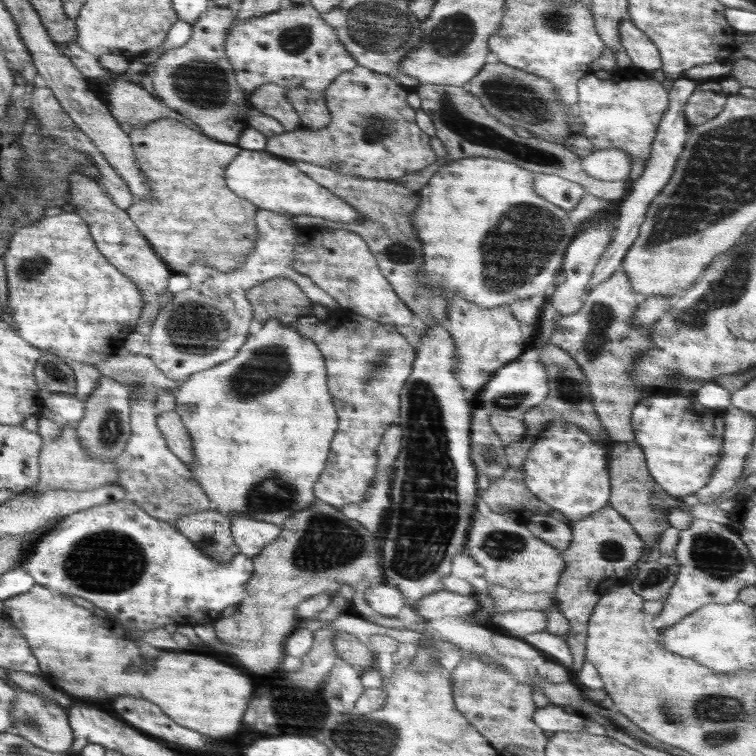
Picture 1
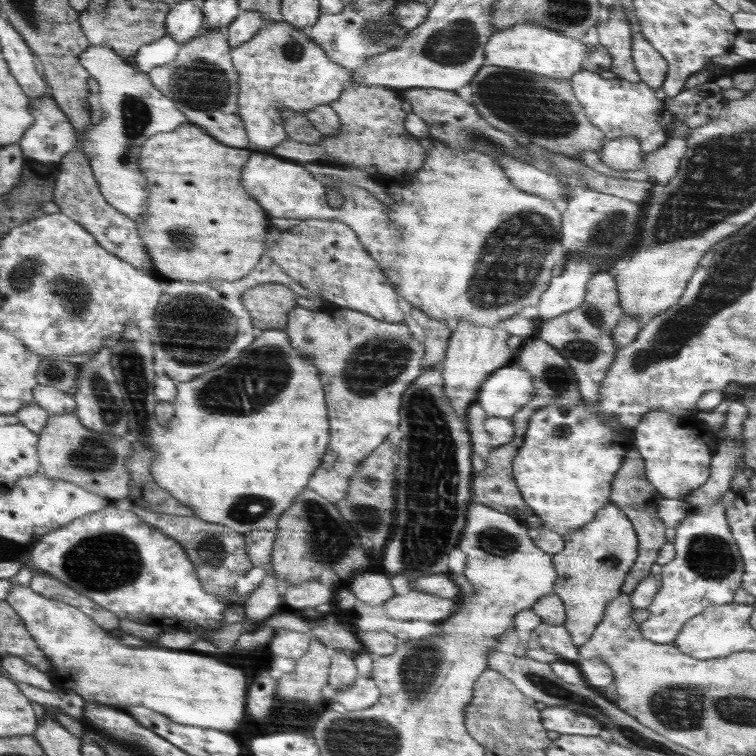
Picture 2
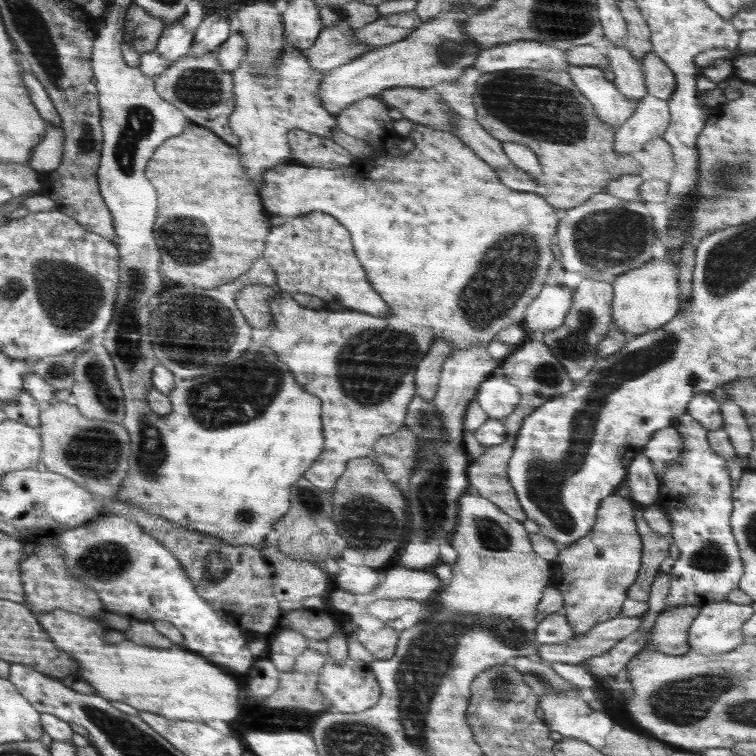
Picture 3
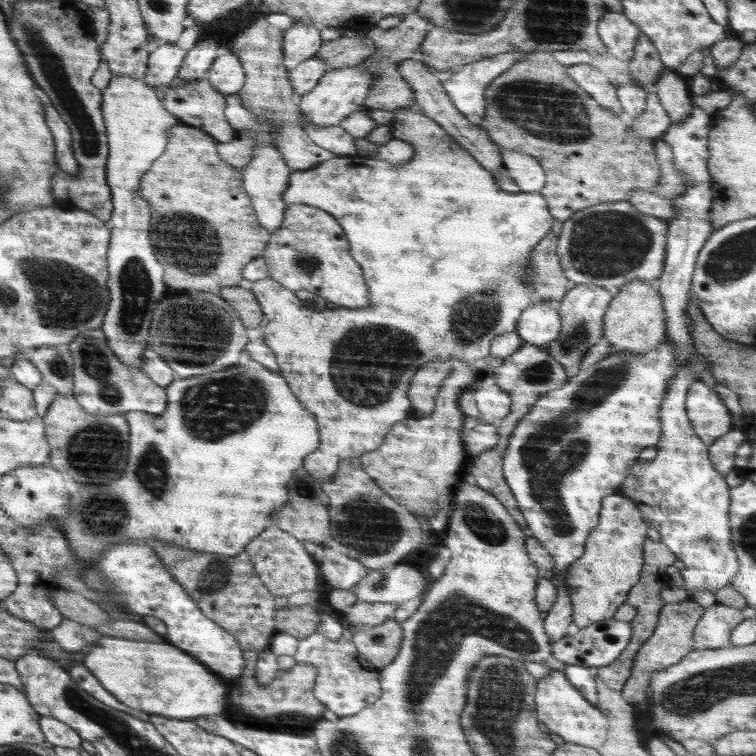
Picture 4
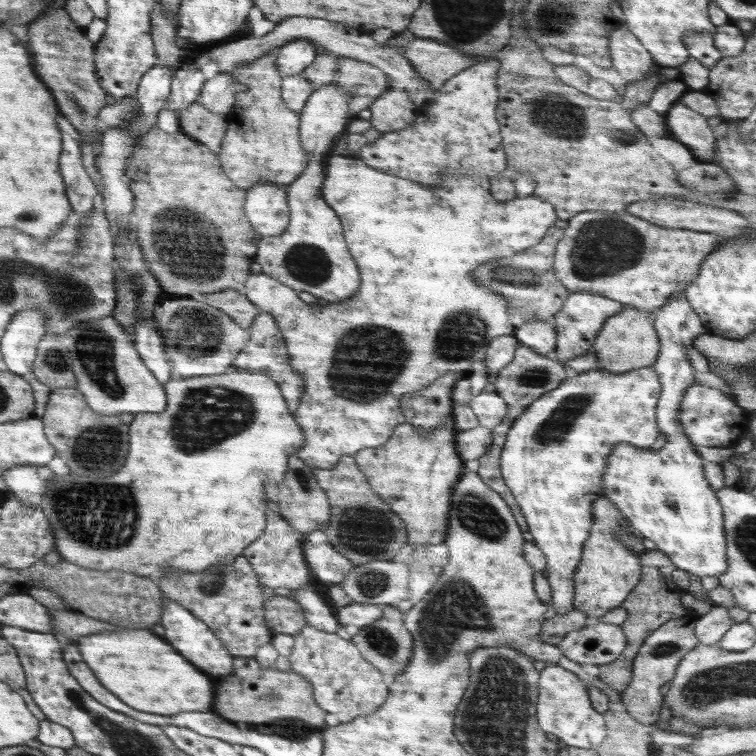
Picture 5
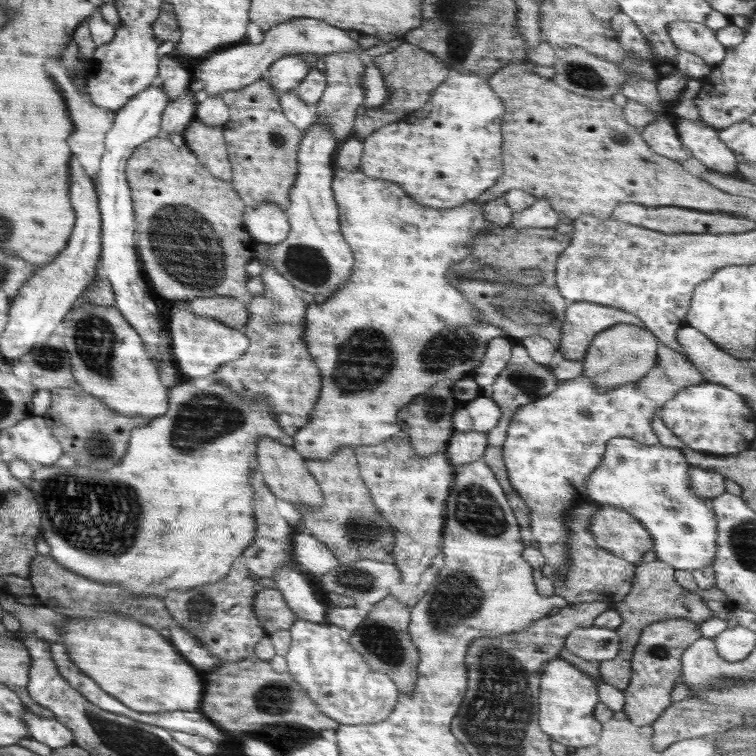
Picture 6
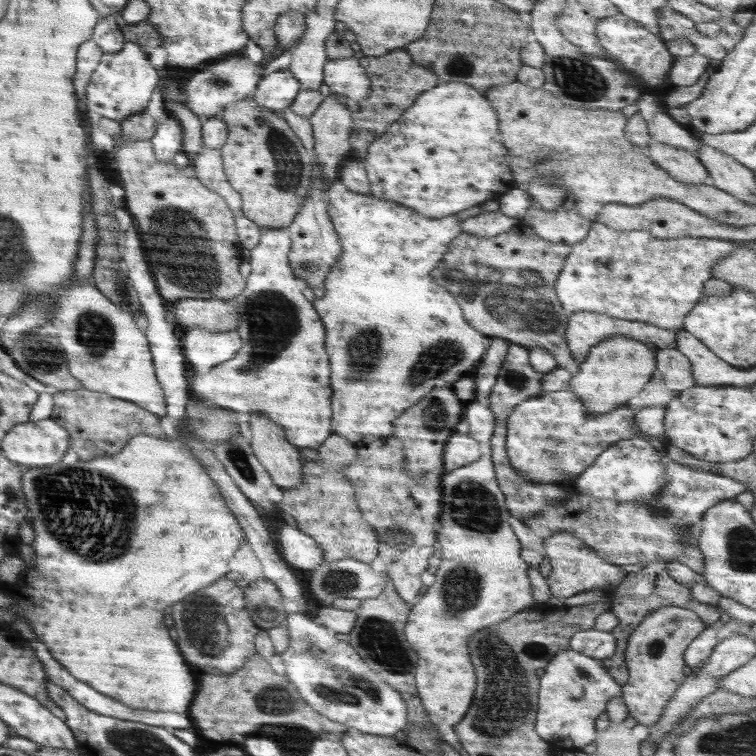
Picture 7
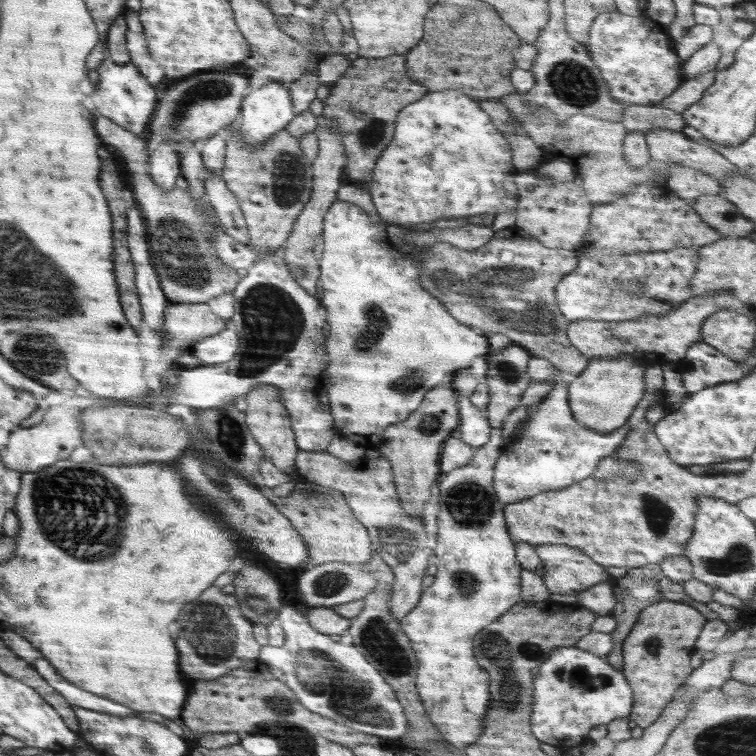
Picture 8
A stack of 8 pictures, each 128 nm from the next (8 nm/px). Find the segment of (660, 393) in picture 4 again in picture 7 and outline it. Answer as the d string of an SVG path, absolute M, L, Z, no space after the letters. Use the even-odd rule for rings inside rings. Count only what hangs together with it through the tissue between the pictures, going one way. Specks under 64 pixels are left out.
M564 388L562 390L559 390L558 392L548 392L540 394L540 396L529 398L528 400L525 400L525 402L522 402L521 404L518 404L512 410L512 413L508 416L508 420L506 421L506 452L507 456L509 458L510 466L512 466L514 472L517 472L520 476L522 475L532 475L532 482L540 482L544 484L548 483L554 483L557 484L558 479L560 477L566 476L566 473L568 473L568 476L571 476L571 480L574 482L578 476L580 476L580 473L582 471L586 470L594 461L596 458L598 458L598 455L601 452L604 452L609 446L612 446L615 442L618 442L619 440L624 440L628 438L632 438L634 436L640 436L642 438L646 437L654 437L654 436L644 436L636 426L634 426L634 418L633 414L631 412L631 409L628 405L625 405L624 407L619 407L618 409L615 409L613 412L610 412L606 415L592 415L591 413L587 412L587 409L582 405L582 402L580 398L574 394L574 392L570 392L567 388Z

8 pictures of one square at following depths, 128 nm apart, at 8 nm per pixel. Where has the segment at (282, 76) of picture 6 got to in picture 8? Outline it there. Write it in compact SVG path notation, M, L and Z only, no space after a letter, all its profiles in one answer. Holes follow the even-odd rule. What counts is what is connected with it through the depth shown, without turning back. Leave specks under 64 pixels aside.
M271 81L254 86L252 91L244 97L236 122L240 130L240 136L242 136L240 140L244 140L246 146L254 146L254 148L264 146L266 140L270 140L270 136L284 130L295 116L296 113L294 112L294 106L292 106L292 98L290 98L287 85L281 81Z

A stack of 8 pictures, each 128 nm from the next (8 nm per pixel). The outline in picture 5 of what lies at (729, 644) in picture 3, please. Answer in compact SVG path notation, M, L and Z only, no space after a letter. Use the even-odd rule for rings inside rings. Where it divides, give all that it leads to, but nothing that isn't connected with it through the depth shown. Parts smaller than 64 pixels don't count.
M712 604L708 613L696 617L695 633L698 642L707 645L718 644L724 633L734 625L728 608Z

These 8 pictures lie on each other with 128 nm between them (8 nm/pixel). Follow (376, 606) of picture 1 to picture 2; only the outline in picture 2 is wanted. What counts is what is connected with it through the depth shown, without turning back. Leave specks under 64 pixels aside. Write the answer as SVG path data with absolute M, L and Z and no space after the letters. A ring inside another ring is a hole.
M372 570L358 571L350 579L348 588L354 592L358 600L372 606L383 606L386 600L395 595L389 575L385 572L372 572Z

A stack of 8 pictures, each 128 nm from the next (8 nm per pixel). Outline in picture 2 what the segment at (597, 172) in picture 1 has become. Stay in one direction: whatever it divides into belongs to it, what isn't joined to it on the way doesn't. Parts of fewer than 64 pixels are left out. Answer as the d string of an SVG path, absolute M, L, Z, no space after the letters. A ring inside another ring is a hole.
M627 136L606 141L599 153L604 165L618 171L638 170L641 155L640 139Z

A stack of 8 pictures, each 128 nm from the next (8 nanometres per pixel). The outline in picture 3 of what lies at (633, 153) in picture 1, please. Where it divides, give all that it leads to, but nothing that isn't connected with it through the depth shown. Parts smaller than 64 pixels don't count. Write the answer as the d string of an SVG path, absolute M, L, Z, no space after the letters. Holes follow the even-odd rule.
M569 66L567 74L571 76L578 90L592 103L596 115L612 125L614 130L624 124L636 111L638 102L628 100L616 90L615 84L606 79L605 72L594 66Z

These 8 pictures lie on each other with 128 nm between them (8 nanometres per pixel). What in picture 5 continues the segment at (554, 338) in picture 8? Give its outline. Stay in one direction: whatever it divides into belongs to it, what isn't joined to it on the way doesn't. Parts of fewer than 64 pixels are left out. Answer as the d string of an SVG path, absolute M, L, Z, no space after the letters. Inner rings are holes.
M552 225L538 244L510 257L482 263L472 272L472 277L476 278L475 284L503 295L510 306L510 316L518 313L524 321L552 318L561 310L569 294L565 287L559 284L554 271L556 246L558 241L562 240L562 236L564 231Z

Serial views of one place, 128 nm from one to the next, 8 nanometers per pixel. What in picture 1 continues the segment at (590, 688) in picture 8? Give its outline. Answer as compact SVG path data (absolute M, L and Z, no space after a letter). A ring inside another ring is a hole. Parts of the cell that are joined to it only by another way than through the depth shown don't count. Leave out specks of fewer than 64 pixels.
M552 704L538 708L532 719L543 731L584 732L586 730L584 716Z

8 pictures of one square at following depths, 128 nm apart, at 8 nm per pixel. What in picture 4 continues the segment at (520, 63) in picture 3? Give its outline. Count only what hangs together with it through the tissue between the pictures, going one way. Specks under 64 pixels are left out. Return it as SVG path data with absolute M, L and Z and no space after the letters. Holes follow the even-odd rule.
M514 51L476 60L476 62L465 65L452 77L444 81L444 90L448 92L448 96L450 96L452 104L456 106L456 110L458 110L460 114L464 114L464 118L468 118L470 124L474 124L474 126L476 126L478 130L482 130L484 134L488 135L488 131L482 127L484 112L487 112L488 106L488 101L486 101L486 97L484 97L488 84L490 84L494 78L500 76L500 74L507 72L519 58L526 54L528 54L528 52Z

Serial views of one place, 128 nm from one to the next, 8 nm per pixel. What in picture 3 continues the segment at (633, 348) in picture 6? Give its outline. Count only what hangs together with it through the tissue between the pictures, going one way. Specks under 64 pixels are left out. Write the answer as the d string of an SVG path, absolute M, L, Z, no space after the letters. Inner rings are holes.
M652 258L644 267L621 274L611 284L613 300L612 320L615 328L626 335L636 337L663 328L679 312L678 267L670 258Z

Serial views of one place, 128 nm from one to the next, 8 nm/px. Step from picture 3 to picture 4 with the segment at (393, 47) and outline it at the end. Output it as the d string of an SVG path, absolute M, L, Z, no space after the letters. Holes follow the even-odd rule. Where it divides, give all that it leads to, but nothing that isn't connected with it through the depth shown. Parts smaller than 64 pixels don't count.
M360 66L326 71L318 84L308 94L300 97L299 111L314 126L338 126L344 118L364 108L362 102L368 97L374 76Z

